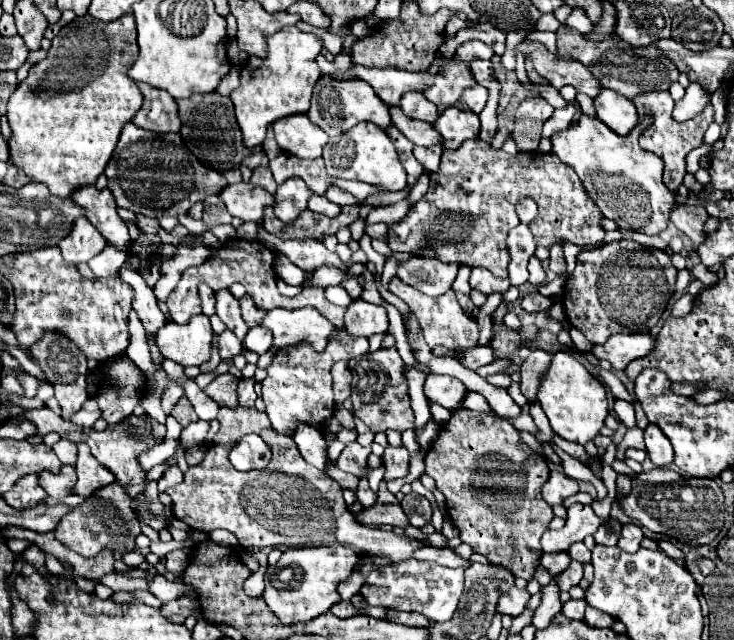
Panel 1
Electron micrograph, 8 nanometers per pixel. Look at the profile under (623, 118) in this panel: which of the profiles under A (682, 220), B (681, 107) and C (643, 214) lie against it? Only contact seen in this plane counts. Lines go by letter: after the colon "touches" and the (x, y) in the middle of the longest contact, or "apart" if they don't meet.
A: apart
B: apart
C: touches (612, 129)

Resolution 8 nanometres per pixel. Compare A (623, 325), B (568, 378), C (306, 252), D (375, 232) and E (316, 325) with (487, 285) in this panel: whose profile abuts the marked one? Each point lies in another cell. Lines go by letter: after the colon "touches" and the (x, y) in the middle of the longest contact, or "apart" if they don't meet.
A: apart
B: apart
C: apart
D: apart
E: apart

